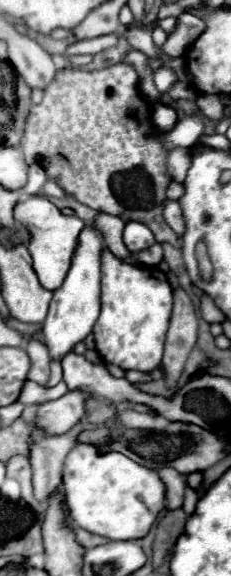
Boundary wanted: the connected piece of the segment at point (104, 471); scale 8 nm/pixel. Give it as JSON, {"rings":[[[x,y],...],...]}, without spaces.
{"rings":[[[83,442],[75,444],[65,458],[63,494],[69,518],[75,526],[111,540],[143,538],[161,508],[165,508],[163,482],[159,482],[159,474],[133,462],[121,452],[95,454],[95,446]]]}

